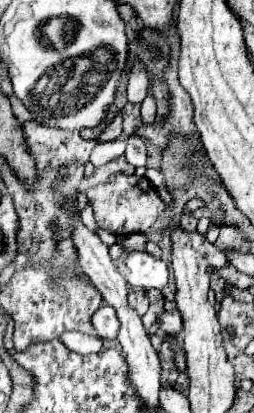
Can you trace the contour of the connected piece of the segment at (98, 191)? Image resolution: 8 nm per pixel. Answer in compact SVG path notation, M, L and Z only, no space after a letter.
M124 173L114 175L108 183L86 189L86 199L94 211L94 219L96 219L98 227L108 229L116 235L148 231L152 227L152 223L158 219L158 215L166 209L164 201L158 197L154 187L144 177L124 175Z

